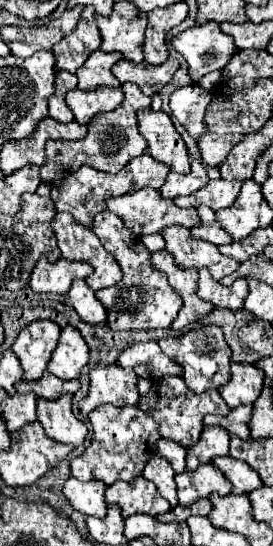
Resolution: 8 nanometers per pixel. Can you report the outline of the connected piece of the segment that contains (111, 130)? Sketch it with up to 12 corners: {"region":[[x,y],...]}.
{"region":[[122,84],[114,124],[88,124],[82,140],[48,140],[42,182],[88,164],[120,172],[146,150],[136,112],[150,106]]}

